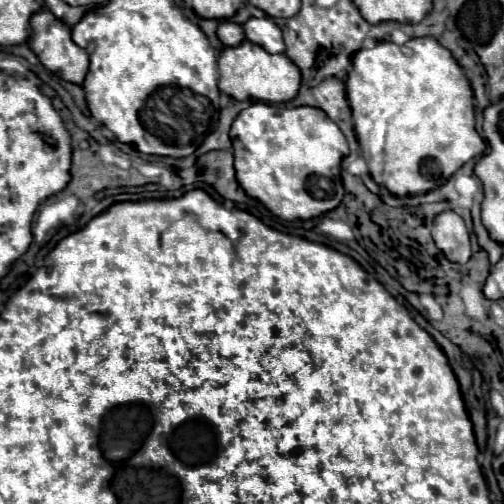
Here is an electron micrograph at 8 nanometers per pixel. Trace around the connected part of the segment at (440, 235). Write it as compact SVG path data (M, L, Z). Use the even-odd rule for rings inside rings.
M445 210L435 216L431 236L437 244L437 248L457 264L465 264L471 256L471 246L469 246L469 232L459 214L453 210Z

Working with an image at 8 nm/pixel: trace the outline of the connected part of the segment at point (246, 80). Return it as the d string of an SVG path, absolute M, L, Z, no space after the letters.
M249 40L241 42L235 48L223 48L217 64L219 64L219 90L235 100L257 100L269 104L289 102L291 98L295 98L301 84L299 68L285 54L263 52L263 48L251 44Z

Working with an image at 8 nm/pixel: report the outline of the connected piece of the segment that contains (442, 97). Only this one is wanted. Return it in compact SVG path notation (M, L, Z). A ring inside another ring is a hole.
M431 36L411 38L403 46L377 42L375 48L359 50L353 56L353 70L345 86L359 144L359 154L345 164L345 169L360 177L365 186L389 206L406 207L402 205L402 198L418 196L441 186L465 162L481 156L487 148L475 130L473 90L451 52Z

